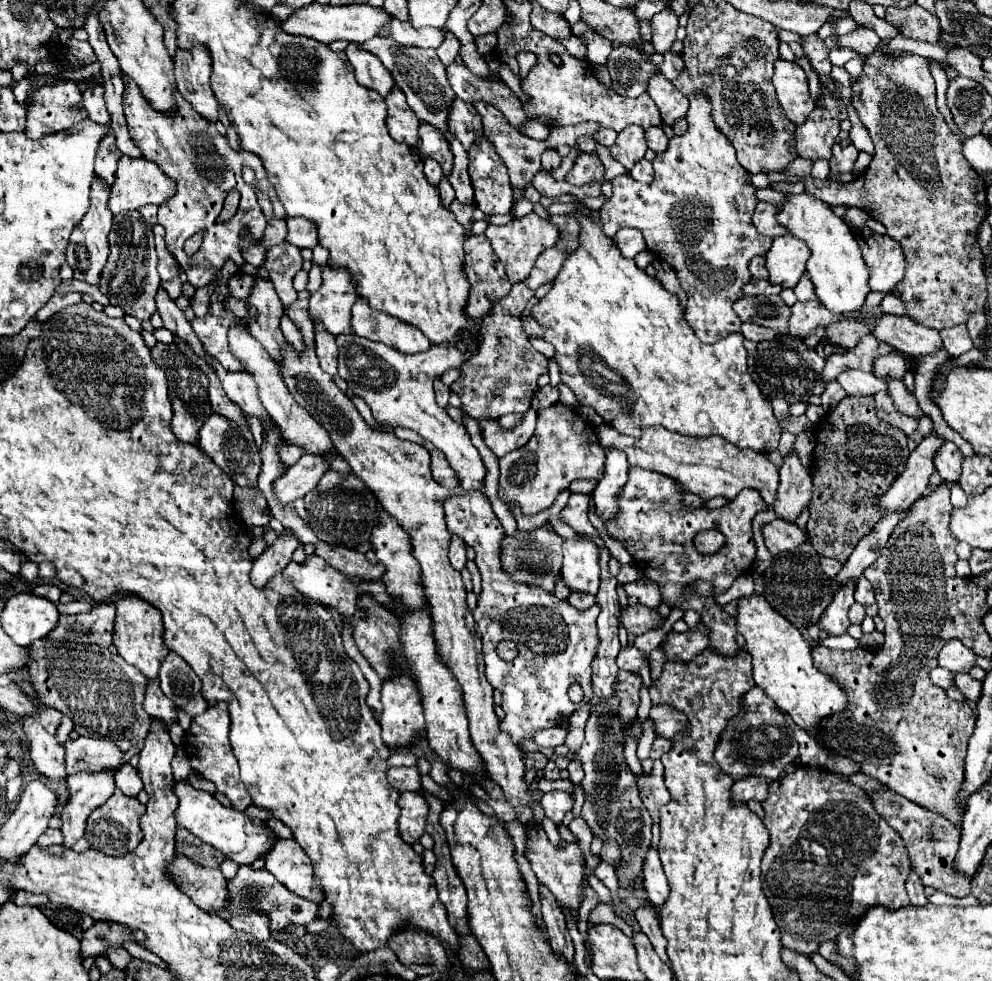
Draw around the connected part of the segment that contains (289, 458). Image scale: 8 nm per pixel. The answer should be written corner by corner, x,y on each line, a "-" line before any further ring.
281,441
281,445
279,445
279,457
281,457
281,461
283,461
283,465
285,465
285,467
295,465
295,461
299,461
299,457
301,457
301,455
303,455
303,451
301,451
299,447
289,445
289,443

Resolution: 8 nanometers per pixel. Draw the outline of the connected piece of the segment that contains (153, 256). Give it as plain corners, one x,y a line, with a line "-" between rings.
139,211
119,213
113,217
109,245
111,245
111,255
101,273
99,291
109,297
111,305
123,307
129,315
137,317
139,321
149,319
155,313
155,293
161,283
157,275
157,253
151,227
143,221

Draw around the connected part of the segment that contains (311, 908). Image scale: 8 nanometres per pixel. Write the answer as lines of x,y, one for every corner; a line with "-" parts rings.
249,865
239,867
237,875
229,879
229,897
225,901
225,907
215,911
221,919
229,921
231,917
247,915
247,913
263,913
269,917
269,929
281,931
289,925
305,925
315,919
317,905
313,901
303,901
303,897
295,897
289,889
283,889
279,881
275,881
273,873
267,873
267,869
251,869

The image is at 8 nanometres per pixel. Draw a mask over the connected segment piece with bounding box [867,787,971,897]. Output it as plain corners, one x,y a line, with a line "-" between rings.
879,789
867,793
873,809
903,837
903,843
907,845
911,871
919,875
923,885
935,887
939,891
945,891
953,897
965,897
971,893
971,879
959,877
953,871
953,859
959,849
959,829
947,821
945,817
939,817
937,813
931,813
929,809
923,809
921,805
915,805
913,801
907,801
903,795
895,793
893,789

